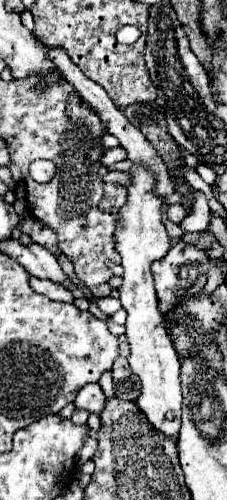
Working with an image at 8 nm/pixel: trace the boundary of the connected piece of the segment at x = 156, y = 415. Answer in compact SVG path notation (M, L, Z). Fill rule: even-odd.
M133 163L131 171L129 171L129 187L127 187L127 203L121 207L119 211L119 227L115 229L115 247L121 255L121 265L125 269L123 273L123 285L119 287L119 301L121 305L127 309L127 341L131 347L131 355L129 355L129 365L133 369L133 373L139 377L141 381L141 395L137 399L137 405L141 407L141 411L145 413L145 417L149 419L149 423L165 433L169 439L177 439L179 437L179 417L175 417L173 421L169 421L165 415L169 411L179 413L175 409L181 409L181 383L179 383L179 359L177 359L177 351L173 347L173 341L167 335L167 329L163 325L163 315L157 307L157 295L155 295L155 287L153 287L153 277L149 271L149 265L155 259L161 259L167 255L169 247L171 247L171 237L167 235L167 229L163 225L163 207L165 205L173 205L179 203L179 195L169 195L169 197L161 197L155 193L155 173L149 171L143 163Z

